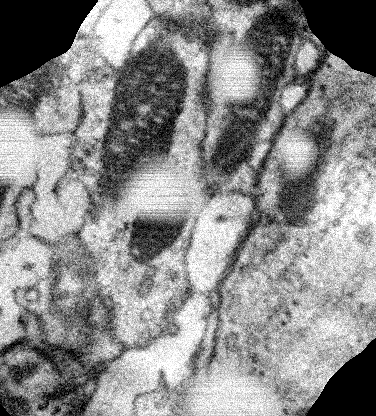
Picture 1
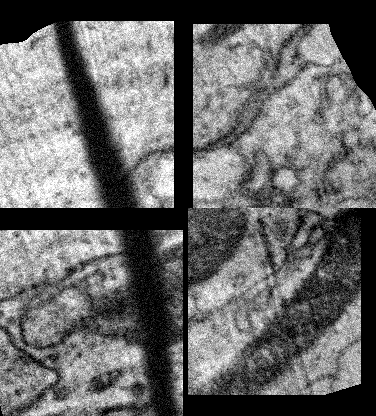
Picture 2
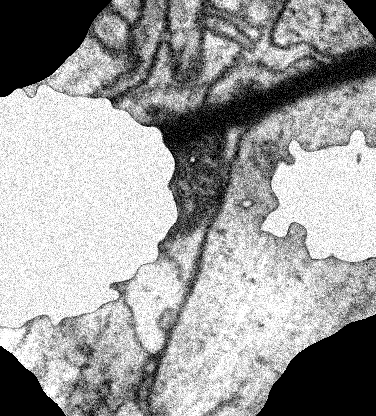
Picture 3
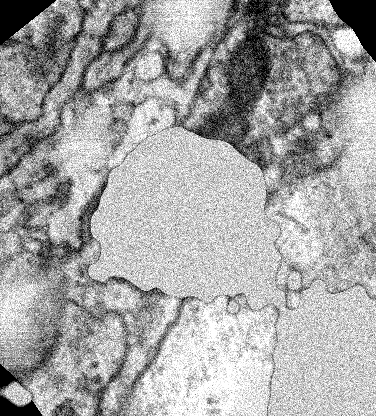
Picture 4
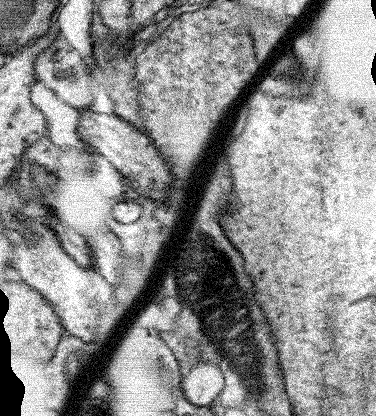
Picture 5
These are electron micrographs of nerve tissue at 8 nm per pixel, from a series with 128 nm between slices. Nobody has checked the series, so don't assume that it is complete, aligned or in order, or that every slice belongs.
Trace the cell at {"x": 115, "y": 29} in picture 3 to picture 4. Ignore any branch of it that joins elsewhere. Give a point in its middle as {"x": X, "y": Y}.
{"x": 123, "y": 28}

